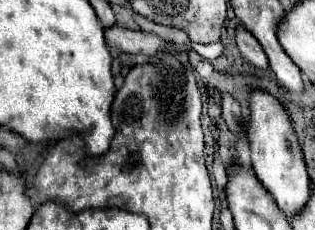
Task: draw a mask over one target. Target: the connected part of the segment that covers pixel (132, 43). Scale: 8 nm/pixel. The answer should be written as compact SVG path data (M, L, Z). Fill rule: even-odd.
M111 27L105 29L105 41L109 45L117 45L125 53L143 53L143 55L155 55L167 47L167 41L161 39L155 33L143 33L143 31L131 31L123 27Z

